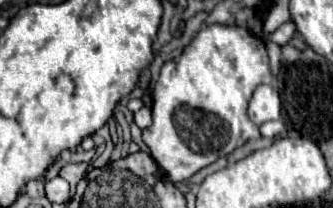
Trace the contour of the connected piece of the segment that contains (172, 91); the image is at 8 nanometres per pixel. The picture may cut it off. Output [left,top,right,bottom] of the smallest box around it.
[143,25,273,183]

